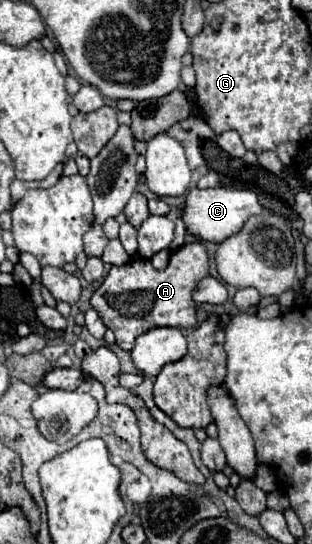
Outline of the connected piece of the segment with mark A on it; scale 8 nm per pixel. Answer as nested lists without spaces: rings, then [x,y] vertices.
[[[190,242],[172,252],[164,270],[156,270],[146,258],[130,260],[124,266],[112,266],[104,282],[94,292],[90,304],[100,312],[106,328],[116,334],[116,344],[122,350],[132,350],[138,334],[144,334],[156,326],[194,328],[196,302],[192,300],[192,292],[196,284],[206,276],[208,250],[202,242]]]

